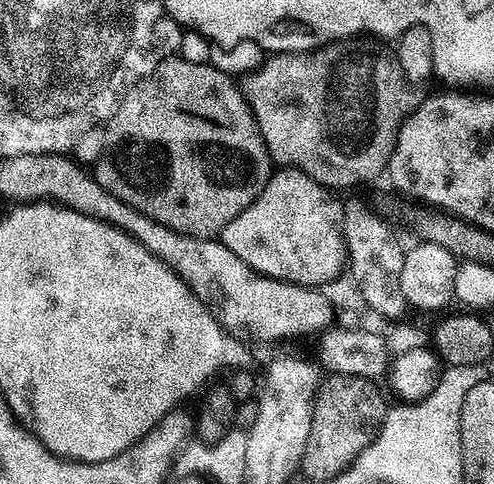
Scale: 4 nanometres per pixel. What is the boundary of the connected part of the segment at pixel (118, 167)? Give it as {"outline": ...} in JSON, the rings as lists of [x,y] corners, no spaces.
{"outline":[[[178,55],[167,57],[149,76],[131,86],[119,98],[119,104],[115,106],[111,117],[105,122],[103,134],[105,147],[101,151],[99,160],[93,166],[93,176],[97,183],[101,183],[101,187],[105,187],[105,191],[109,191],[109,195],[117,195],[117,199],[121,199],[121,203],[133,207],[141,215],[145,215],[181,235],[215,239],[222,234],[226,225],[233,223],[233,219],[237,219],[237,215],[241,215],[241,211],[245,211],[245,207],[249,207],[249,203],[253,203],[253,199],[257,199],[257,195],[261,195],[265,183],[271,178],[273,162],[265,147],[265,139],[257,127],[257,119],[253,115],[249,103],[243,97],[242,88],[229,74],[222,73],[221,70],[214,69],[213,66],[214,64],[211,63],[206,65],[189,63]]]}

